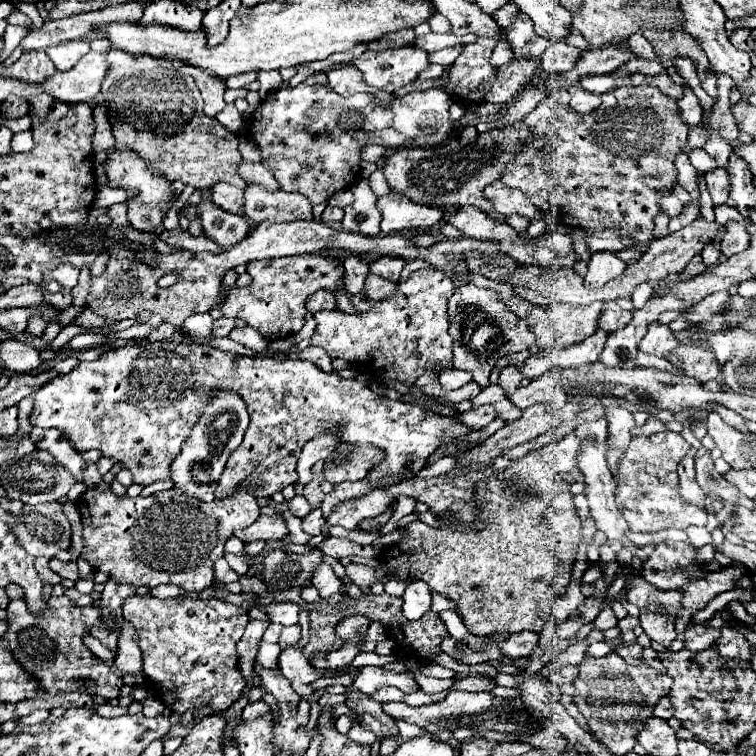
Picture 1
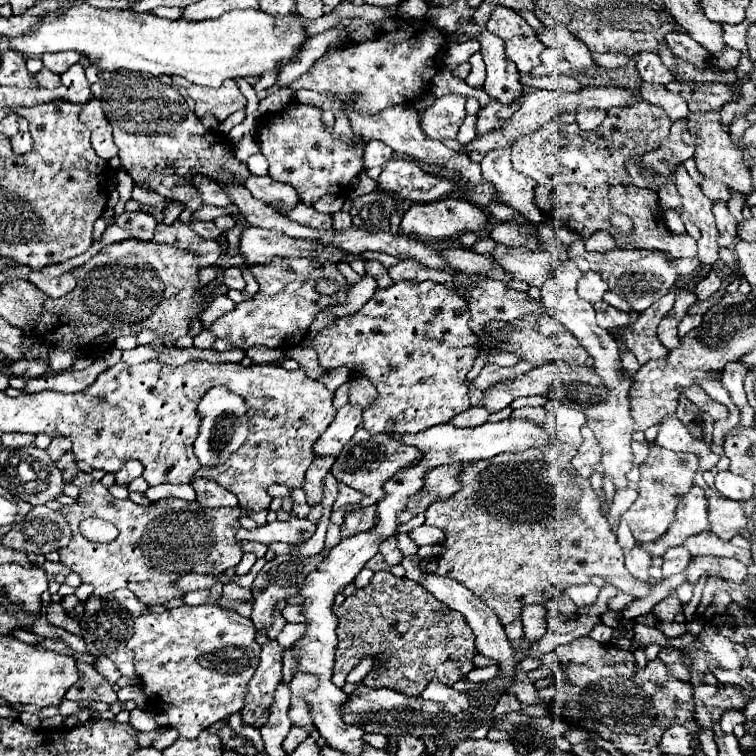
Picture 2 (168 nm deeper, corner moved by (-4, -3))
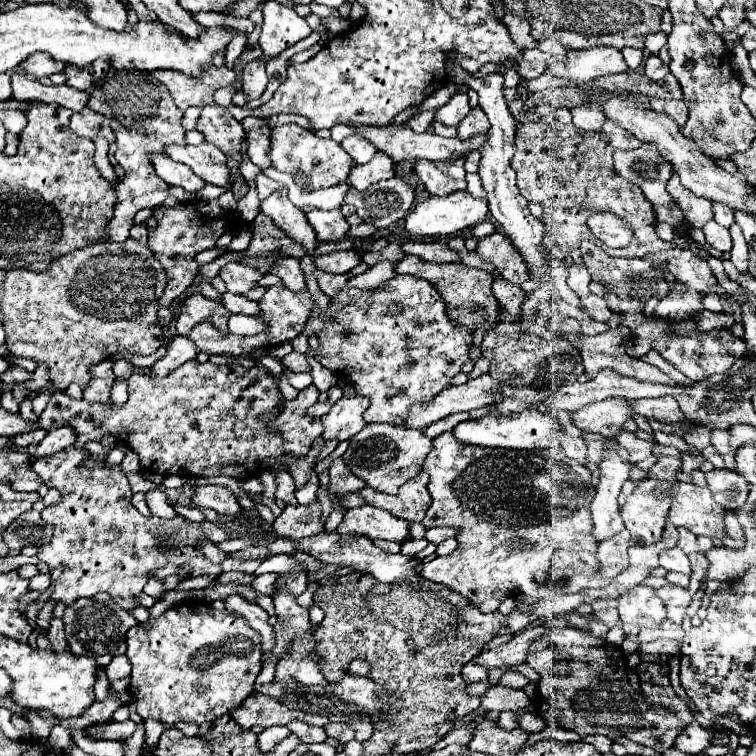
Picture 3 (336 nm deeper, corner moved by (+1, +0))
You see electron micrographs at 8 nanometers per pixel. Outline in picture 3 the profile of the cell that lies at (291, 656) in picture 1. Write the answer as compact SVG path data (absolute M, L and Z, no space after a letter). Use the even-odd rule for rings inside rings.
M292 721L292 723L288 723L288 729L290 729L292 733L296 733L302 743L322 743L322 741L326 741L326 737L328 737L322 727L306 725L306 723L302 723L302 721Z

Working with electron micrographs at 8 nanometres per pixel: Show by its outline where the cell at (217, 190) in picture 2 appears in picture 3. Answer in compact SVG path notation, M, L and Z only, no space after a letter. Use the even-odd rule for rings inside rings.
M152 153L152 165L156 169L156 175L162 181L166 181L170 185L178 185L178 187L186 189L188 193L198 193L206 185L200 177L196 177L192 173L192 169L188 165L176 163L170 157L166 157L166 155Z

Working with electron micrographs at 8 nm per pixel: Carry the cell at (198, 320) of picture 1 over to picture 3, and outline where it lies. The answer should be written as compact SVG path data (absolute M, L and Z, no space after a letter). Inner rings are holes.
M228 291L222 295L222 305L230 313L244 313L244 315L258 315L260 313L260 307L256 301L250 301L248 297L242 297L242 295L232 295Z

